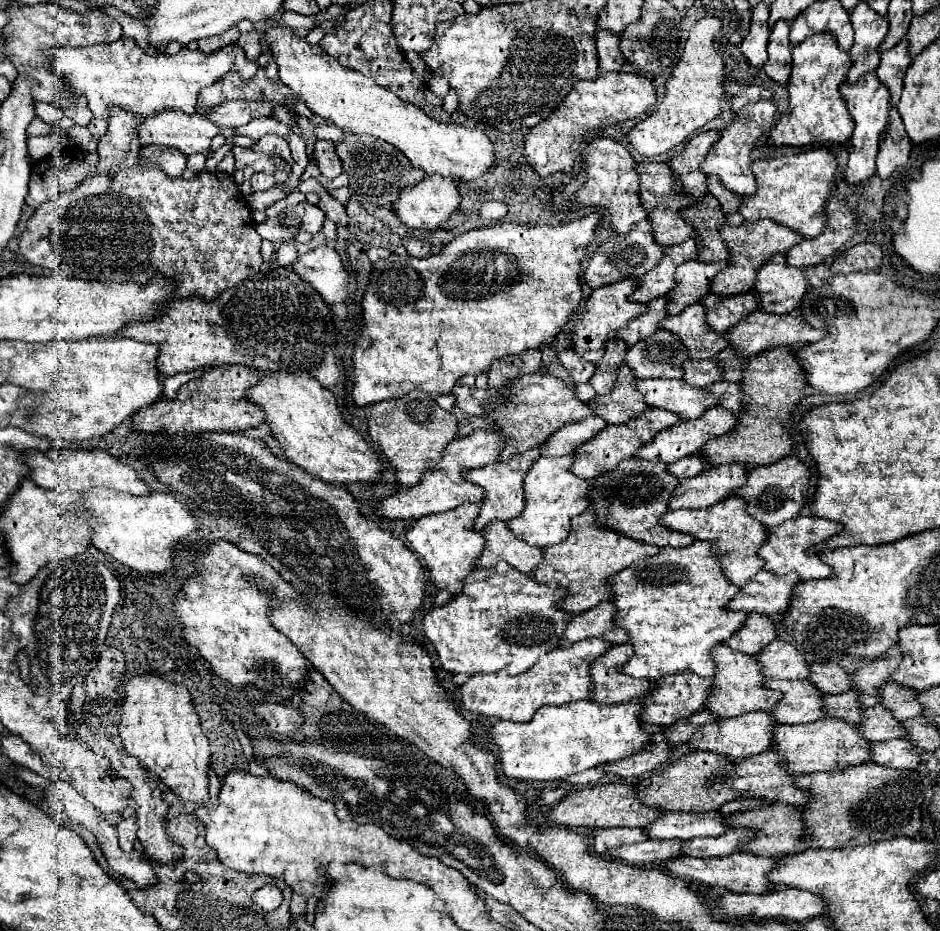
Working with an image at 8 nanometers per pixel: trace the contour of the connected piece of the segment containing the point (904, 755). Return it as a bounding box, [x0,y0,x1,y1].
[871,739,919,769]

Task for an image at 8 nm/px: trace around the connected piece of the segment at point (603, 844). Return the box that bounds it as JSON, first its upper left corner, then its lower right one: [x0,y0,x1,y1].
[591,829,647,855]

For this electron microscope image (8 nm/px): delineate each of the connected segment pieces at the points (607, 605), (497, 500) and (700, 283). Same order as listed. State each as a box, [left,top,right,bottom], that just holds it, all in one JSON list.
[[561,601,629,645],[463,447,541,531],[667,259,719,315]]

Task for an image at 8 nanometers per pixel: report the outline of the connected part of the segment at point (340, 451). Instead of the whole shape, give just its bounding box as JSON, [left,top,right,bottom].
[243,371,381,483]

